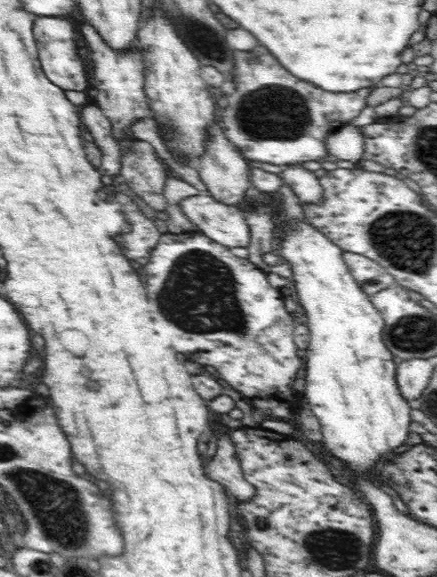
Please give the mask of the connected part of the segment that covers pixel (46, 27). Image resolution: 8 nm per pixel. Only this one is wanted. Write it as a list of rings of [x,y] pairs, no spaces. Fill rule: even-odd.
[[[36,16],[33,19],[33,34],[39,46],[39,58],[41,66],[47,74],[47,78],[57,84],[63,90],[87,91],[87,72],[75,43],[75,30],[73,24],[64,17],[53,18],[53,16]]]

